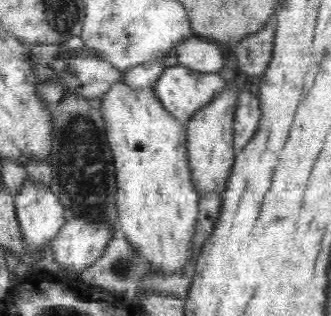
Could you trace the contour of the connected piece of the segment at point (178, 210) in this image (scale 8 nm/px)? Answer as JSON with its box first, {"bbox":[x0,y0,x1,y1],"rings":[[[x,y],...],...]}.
{"bbox":[99,72,199,274],"rings":[[[122,72],[121,77],[112,82],[103,92],[99,111],[101,112],[102,120],[106,127],[106,136],[108,137],[115,166],[115,183],[117,186],[115,205],[119,216],[119,229],[125,233],[125,236],[128,237],[131,242],[135,243],[135,246],[139,248],[145,259],[151,262],[152,265],[158,267],[158,272],[170,274],[169,272],[174,269],[185,268],[191,258],[189,238],[192,237],[193,227],[198,218],[197,206],[199,205],[199,196],[195,193],[192,183],[190,182],[190,173],[187,163],[187,146],[185,145],[187,123],[178,120],[166,109],[166,105],[160,101],[160,97],[158,97],[158,93],[154,90],[153,85],[132,85],[128,82],[125,72]]]}

